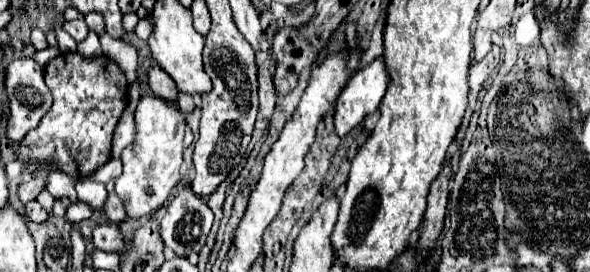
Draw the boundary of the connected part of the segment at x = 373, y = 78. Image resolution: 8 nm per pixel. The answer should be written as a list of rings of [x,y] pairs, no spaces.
[[[383,56],[375,58],[351,76],[335,106],[335,130],[341,138],[361,124],[369,112],[379,108],[389,82],[391,78]]]

